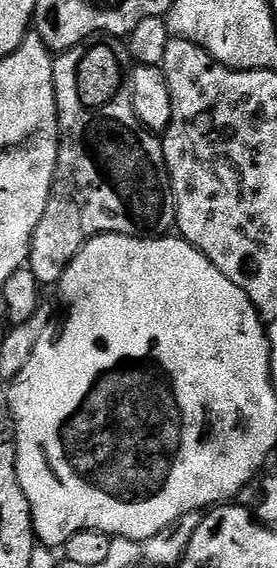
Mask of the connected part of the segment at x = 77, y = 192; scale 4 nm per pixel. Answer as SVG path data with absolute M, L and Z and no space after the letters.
M105 34L95 36L84 42L80 42L75 48L61 53L54 61L54 97L58 107L58 165L54 171L54 185L48 198L48 206L44 206L44 218L36 226L30 243L30 258L28 267L30 273L38 279L39 285L57 285L61 281L66 267L80 254L80 250L92 238L97 236L141 236L143 238L162 238L167 235L169 228L173 229L176 224L176 209L174 206L174 191L170 188L170 175L164 162L164 150L161 139L155 133L148 132L136 118L132 106L132 94L130 93L130 78L128 67L131 63L127 45L119 37Z

